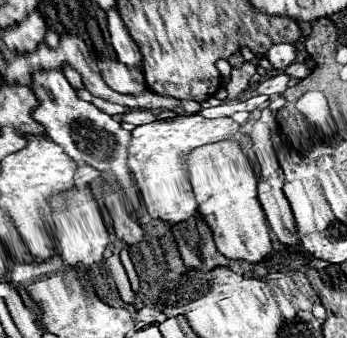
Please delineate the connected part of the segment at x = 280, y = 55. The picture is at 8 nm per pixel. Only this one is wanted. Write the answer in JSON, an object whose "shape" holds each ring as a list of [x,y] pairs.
{"shape":[[[272,45],[266,53],[266,59],[274,69],[286,69],[296,59],[296,49],[292,45]]]}

